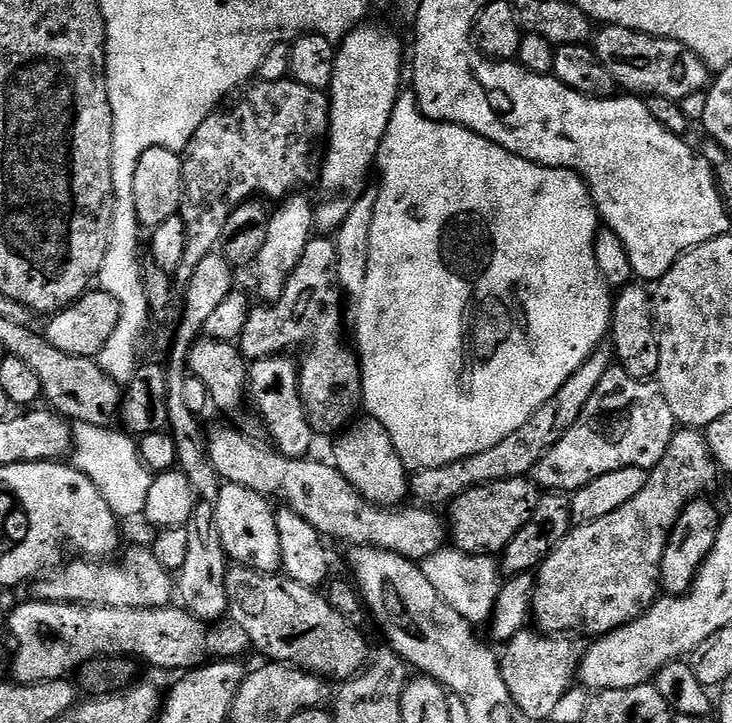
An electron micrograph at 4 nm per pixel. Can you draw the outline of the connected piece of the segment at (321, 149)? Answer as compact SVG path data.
M256 78L241 84L235 92L229 92L223 103L204 119L182 153L184 193L178 214L186 226L186 254L182 254L182 266L174 274L177 281L188 281L194 274L194 266L198 266L198 262L202 262L202 258L223 241L226 222L239 204L257 194L283 198L292 195L298 186L304 186L300 184L317 183L324 162L331 113L327 91L302 86L291 78L278 82Z

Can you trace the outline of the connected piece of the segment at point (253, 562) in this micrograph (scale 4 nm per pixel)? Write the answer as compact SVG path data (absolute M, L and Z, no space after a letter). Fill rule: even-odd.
M221 483L218 494L218 534L220 535L220 545L224 547L225 554L229 561L237 565L253 568L255 572L275 572L281 571L282 546L278 542L278 526L276 525L276 512L271 508L269 501L250 490L246 486L237 484Z

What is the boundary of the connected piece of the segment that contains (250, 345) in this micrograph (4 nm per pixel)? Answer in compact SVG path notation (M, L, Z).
M313 238L304 251L302 262L290 274L286 290L277 300L253 307L238 341L245 357L263 358L287 353L288 348L304 344L304 364L300 368L300 397L313 433L317 437L344 432L361 411L364 391L360 357L344 337L344 308L338 282L338 254L332 238Z

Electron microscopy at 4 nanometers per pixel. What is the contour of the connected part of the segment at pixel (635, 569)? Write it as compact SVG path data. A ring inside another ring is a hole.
M681 427L635 498L606 518L577 523L535 569L531 615L535 627L549 634L581 632L599 638L643 616L662 592L660 563L674 522L691 500L715 486L716 476L716 460L703 431Z

